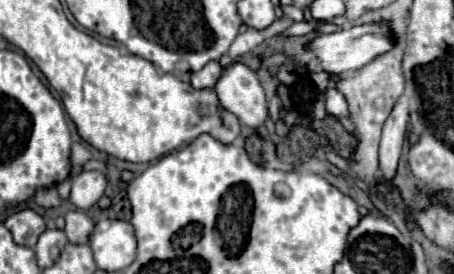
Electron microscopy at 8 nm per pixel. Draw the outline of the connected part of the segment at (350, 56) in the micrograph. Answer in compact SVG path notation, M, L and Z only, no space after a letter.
M371 23L371 25L355 25L337 33L327 33L327 35L317 35L313 41L307 43L307 49L319 59L323 71L331 73L331 75L339 75L343 71L353 71L353 69L361 69L367 63L371 63L377 55L389 51L393 45L391 33L387 27Z

